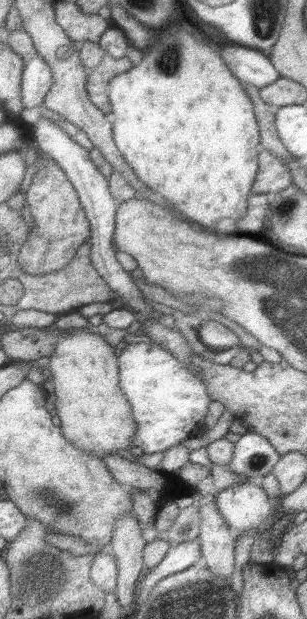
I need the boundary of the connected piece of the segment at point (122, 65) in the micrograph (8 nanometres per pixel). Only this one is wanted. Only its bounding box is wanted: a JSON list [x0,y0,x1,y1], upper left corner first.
[86,54,134,118]

